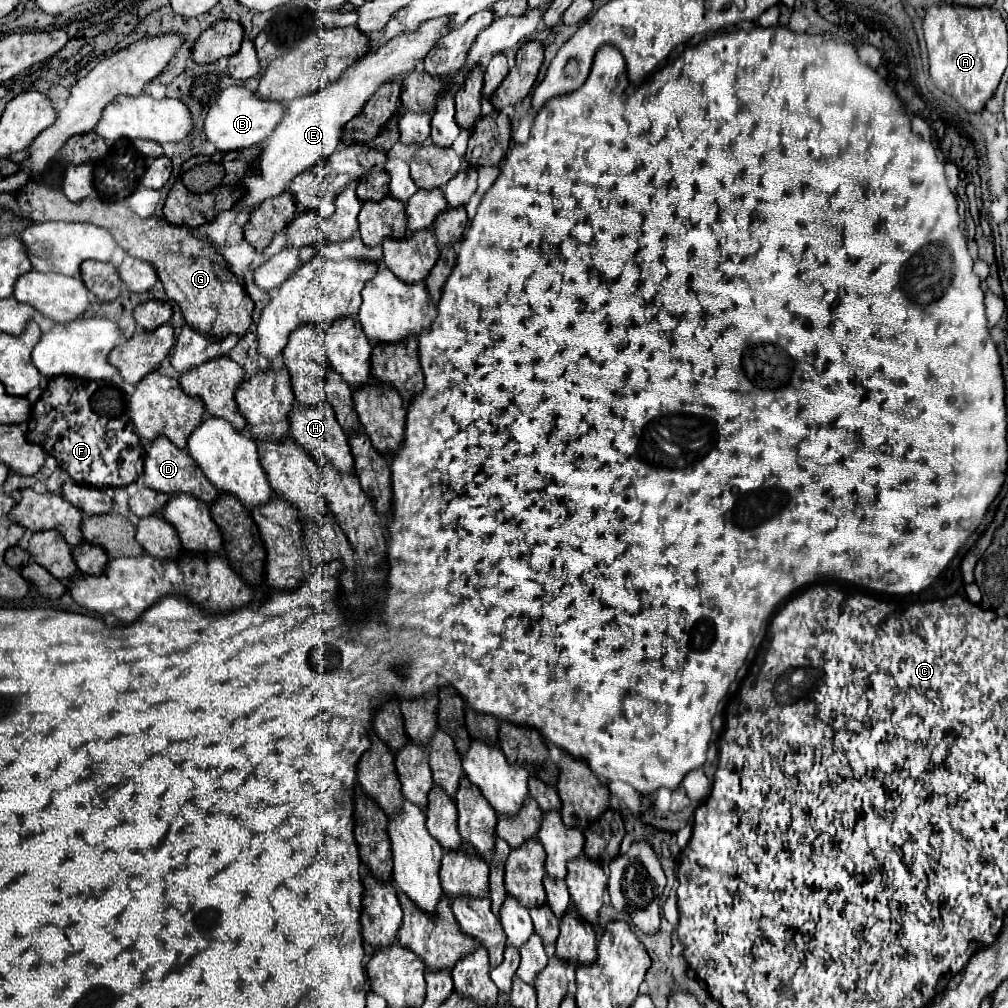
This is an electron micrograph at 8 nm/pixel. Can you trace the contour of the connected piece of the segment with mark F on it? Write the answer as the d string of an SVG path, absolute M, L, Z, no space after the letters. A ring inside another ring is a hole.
M56 376L48 380L40 400L34 404L28 420L28 440L40 444L50 456L54 456L62 470L80 486L94 488L122 488L138 480L144 466L144 446L134 430L128 414L128 402L124 394L108 382L90 382L74 376Z

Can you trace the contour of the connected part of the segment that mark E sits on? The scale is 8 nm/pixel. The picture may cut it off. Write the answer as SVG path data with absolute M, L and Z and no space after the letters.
M440 16L436 20L422 22L414 32L402 32L390 38L386 44L356 60L352 66L344 70L344 74L318 92L310 96L300 96L288 102L286 116L278 124L278 128L262 142L264 152L258 158L258 172L248 172L242 178L242 186L246 188L246 196L238 202L238 208L254 210L266 198L274 198L284 192L284 186L300 172L312 168L322 158L336 152L340 146L340 132L348 120L358 116L364 110L368 98L386 82L394 82L404 74L412 72L418 62L426 58L426 54L434 48L434 44L448 32L450 16Z

